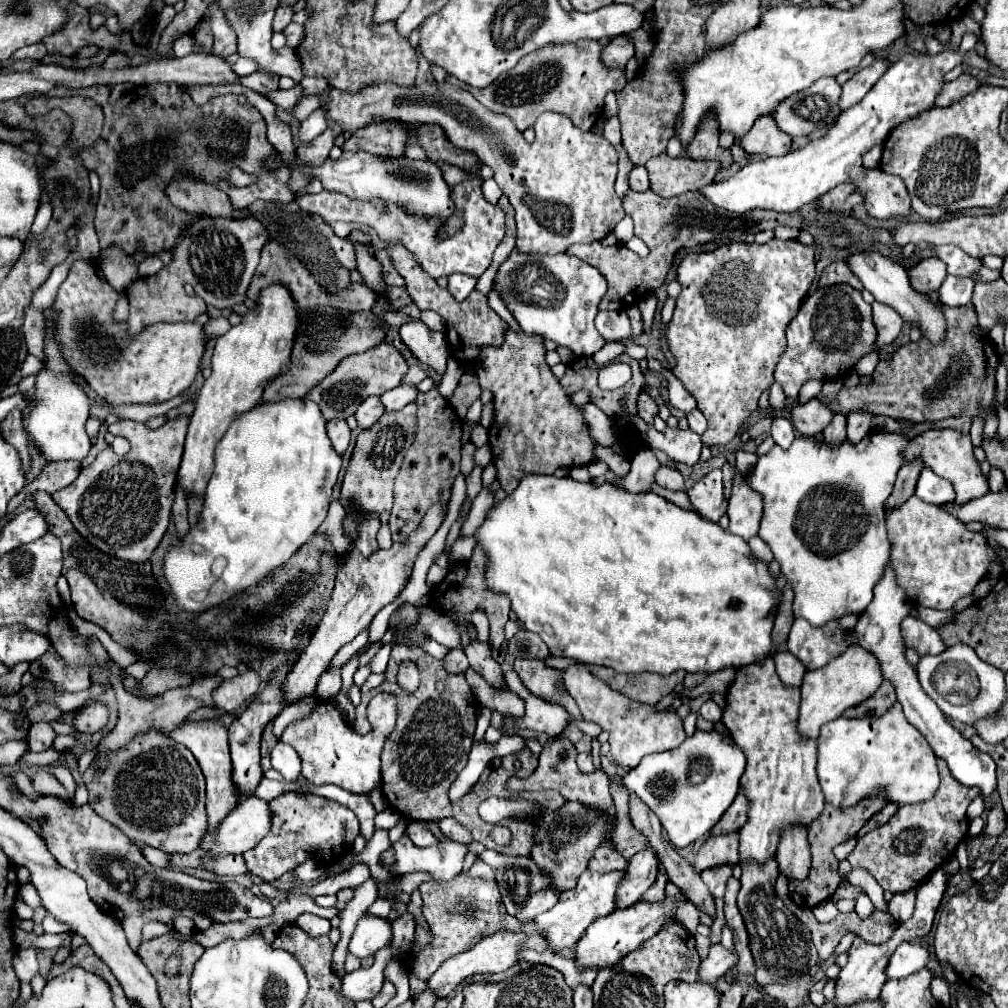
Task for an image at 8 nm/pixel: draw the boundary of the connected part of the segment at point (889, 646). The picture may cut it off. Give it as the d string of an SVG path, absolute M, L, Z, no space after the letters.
M886 565L880 581L874 587L874 599L872 603L864 609L864 613L858 615L858 623L854 627L856 631L856 643L860 647L864 647L866 651L870 651L878 663L880 663L880 671L882 677L888 679L894 689L896 689L896 697L904 709L906 719L926 737L926 741L930 743L932 751L944 759L954 775L954 779L958 779L962 785L966 787L978 787L980 795L990 797L992 791L996 791L996 763L992 761L990 755L980 753L974 749L974 745L964 739L950 723L948 717L938 709L938 705L924 693L924 689L920 687L920 681L916 679L916 671L914 667L906 661L904 655L904 639L900 633L900 623L902 619L910 613L908 607L908 595L904 593L904 589L896 583L896 573L892 569L892 565Z

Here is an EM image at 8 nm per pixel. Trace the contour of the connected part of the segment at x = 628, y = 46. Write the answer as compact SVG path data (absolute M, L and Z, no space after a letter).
M616 37L612 39L604 49L602 49L602 63L608 67L608 69L624 69L628 59L634 57L634 45L628 37Z

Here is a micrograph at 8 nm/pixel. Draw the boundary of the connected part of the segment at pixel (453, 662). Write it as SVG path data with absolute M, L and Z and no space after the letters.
M453 649L445 656L444 666L449 673L465 673L469 668L469 662L463 650Z

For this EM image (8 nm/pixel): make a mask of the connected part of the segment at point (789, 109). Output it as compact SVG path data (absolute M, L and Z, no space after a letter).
M828 77L828 79L818 79L812 87L796 93L796 95L790 95L788 99L784 99L772 113L776 125L780 131L784 131L786 135L790 137L806 137L808 133L812 133L814 129L820 129L820 127L828 127L834 123L836 115L840 113L838 111L838 99L840 99L840 85L836 83L834 77Z

